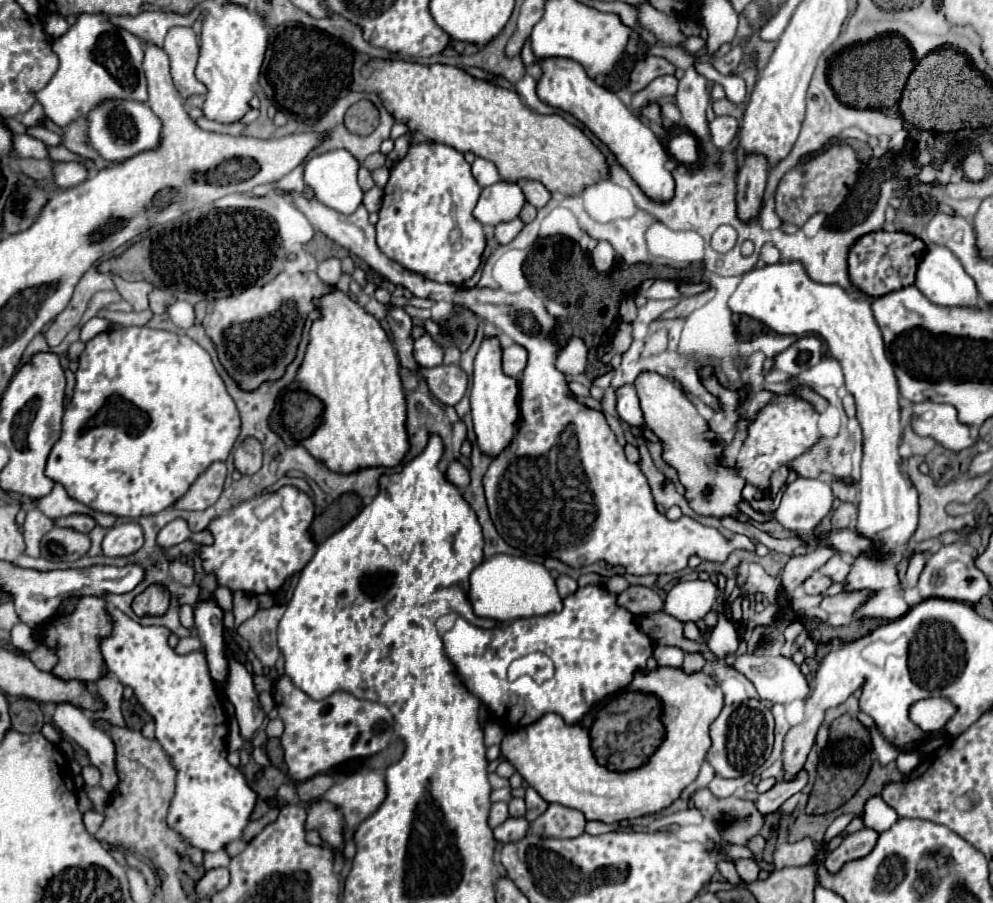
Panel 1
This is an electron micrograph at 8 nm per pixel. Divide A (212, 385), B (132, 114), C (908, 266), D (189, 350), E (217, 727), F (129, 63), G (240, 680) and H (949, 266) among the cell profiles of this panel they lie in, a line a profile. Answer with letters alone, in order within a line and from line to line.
A D
B
C
E
F
G
H

